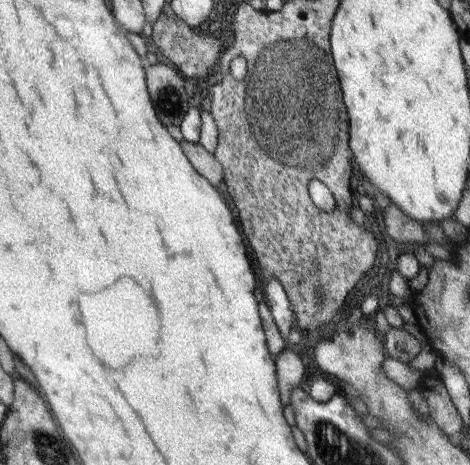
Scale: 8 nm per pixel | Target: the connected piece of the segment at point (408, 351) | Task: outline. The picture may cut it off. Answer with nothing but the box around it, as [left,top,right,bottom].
[381,327,422,364]

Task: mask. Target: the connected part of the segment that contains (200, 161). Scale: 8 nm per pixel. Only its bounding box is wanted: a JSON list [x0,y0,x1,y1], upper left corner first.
[180,139,224,188]

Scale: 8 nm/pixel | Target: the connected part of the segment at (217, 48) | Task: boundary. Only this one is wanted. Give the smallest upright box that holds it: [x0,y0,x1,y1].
[151,7,229,78]

